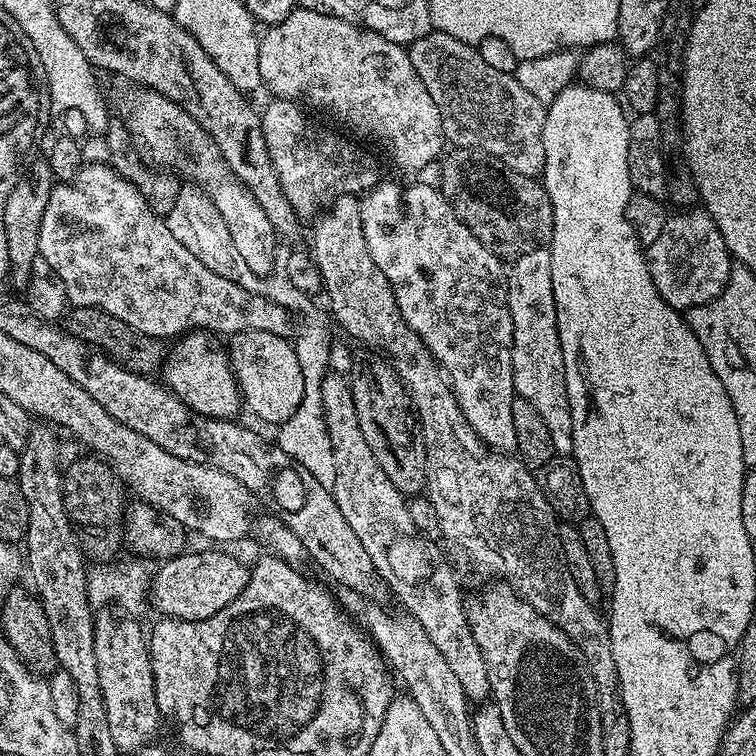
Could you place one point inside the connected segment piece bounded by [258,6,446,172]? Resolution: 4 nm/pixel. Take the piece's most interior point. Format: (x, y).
(366, 81)

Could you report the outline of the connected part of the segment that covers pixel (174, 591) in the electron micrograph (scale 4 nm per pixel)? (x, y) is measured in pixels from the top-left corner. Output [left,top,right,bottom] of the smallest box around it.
[150,550,249,620]

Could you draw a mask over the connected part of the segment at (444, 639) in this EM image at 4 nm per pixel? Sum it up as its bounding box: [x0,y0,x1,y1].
[322,374,492,702]

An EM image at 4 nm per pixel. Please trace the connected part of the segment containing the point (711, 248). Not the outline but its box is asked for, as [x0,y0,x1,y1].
[647,206,734,310]

